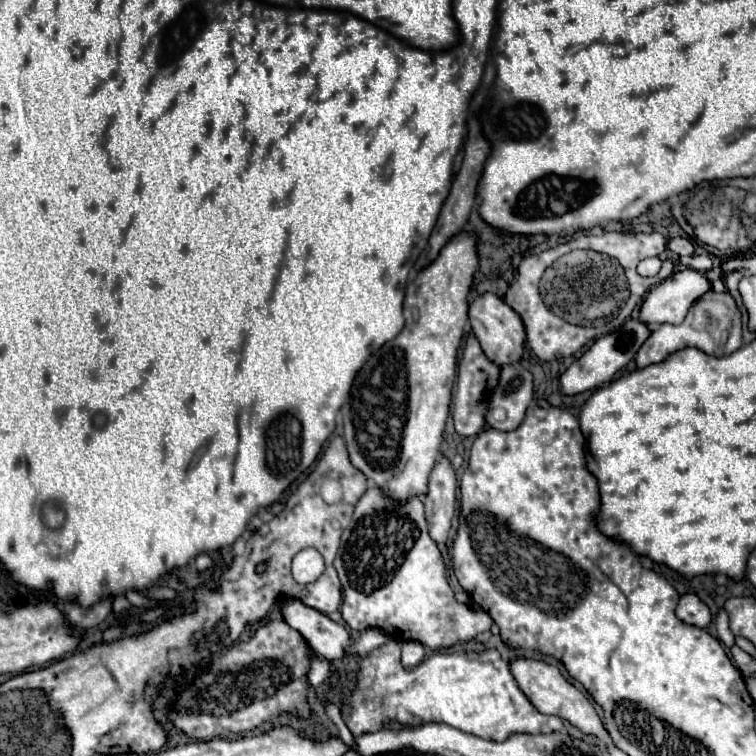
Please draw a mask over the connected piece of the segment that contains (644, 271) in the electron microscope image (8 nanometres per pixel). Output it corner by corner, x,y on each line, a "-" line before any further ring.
651,257
651,259
643,259
639,265
637,265
637,271
639,275
643,277
653,277
657,275
661,269
661,259
659,257

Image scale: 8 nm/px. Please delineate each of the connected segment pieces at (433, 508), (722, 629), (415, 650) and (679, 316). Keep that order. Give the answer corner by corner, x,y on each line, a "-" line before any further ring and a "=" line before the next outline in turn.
439,455
431,471
427,495
423,495
429,533
437,543
445,543
447,539
455,515
455,489
457,489
457,475
451,467
451,461
445,455
=
719,609
719,613
717,613
717,617
715,617
715,627
717,627
717,635
719,635
719,639
723,641
723,639
727,639
727,641
723,641
727,647
731,647
733,645
733,635
729,633
729,623
727,623
727,613
723,611
723,609
=
403,641
401,663
403,667
415,667
425,659
425,647
419,641
=
681,269
649,291
639,317
647,325
677,325
685,319
693,303
707,291
711,291
711,281
703,273

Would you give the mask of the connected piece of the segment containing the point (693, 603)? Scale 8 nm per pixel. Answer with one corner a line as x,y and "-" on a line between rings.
683,593
679,597
675,613
683,623
689,623
689,625
695,625
695,627
701,627
701,629
705,629
711,623
709,607
693,593

